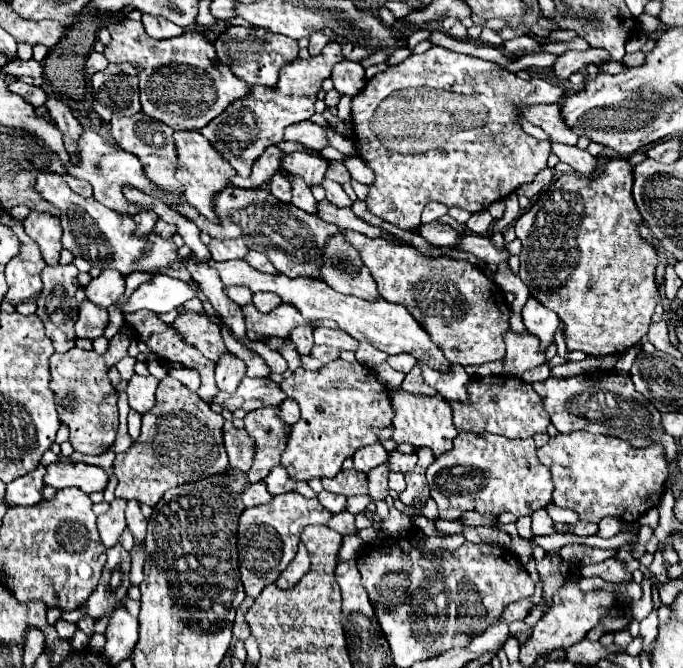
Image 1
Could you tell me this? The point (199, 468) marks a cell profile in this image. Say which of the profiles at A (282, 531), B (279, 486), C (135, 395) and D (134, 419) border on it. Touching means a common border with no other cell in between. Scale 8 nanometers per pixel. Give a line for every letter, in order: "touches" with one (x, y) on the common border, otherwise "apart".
A: apart
B: apart
C: touches (154, 399)
D: touches (139, 429)

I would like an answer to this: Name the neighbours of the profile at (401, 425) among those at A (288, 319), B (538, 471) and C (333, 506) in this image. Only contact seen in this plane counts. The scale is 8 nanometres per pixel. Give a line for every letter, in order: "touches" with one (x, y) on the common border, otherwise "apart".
A: apart
B: touches (448, 450)
C: apart

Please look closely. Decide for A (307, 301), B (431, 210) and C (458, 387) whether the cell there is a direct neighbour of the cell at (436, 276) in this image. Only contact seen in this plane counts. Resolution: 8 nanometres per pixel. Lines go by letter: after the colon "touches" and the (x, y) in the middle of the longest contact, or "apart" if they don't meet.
A: touches (419, 324)
B: apart
C: touches (457, 364)

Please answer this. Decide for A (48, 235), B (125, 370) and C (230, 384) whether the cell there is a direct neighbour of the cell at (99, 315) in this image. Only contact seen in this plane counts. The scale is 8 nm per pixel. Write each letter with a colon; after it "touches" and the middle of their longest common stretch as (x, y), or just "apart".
A: apart
B: apart
C: apart

